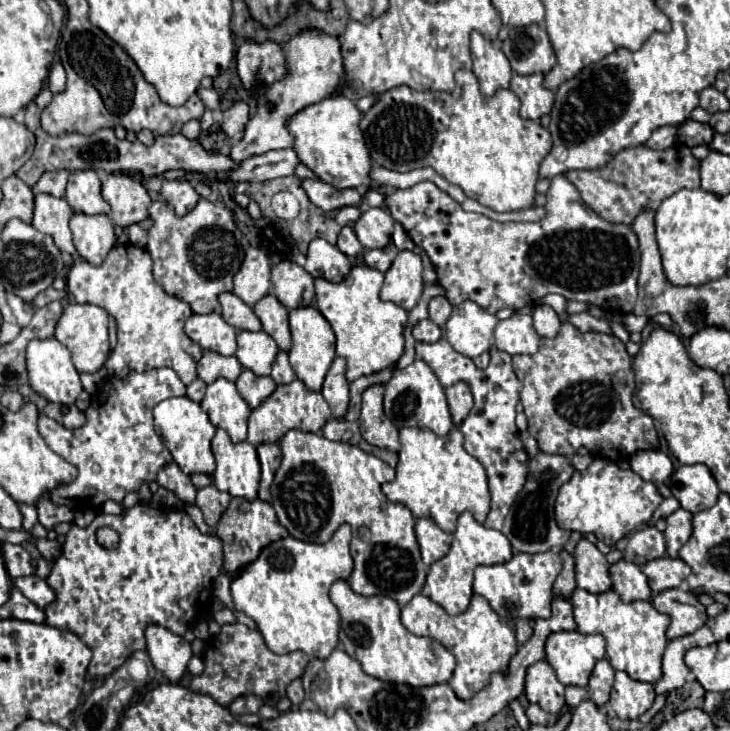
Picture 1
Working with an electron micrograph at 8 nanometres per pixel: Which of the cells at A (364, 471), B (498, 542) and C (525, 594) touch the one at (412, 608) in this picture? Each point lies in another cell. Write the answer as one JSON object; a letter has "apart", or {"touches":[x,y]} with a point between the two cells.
{"A":{"touches":[410,599]},"B":{"touches":[443,607]},"C":{"touches":[491,607]}}

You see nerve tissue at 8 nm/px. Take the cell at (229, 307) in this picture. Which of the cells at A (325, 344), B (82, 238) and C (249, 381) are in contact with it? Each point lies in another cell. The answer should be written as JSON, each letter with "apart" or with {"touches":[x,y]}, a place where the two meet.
{"A":"apart","B":"apart","C":"apart"}

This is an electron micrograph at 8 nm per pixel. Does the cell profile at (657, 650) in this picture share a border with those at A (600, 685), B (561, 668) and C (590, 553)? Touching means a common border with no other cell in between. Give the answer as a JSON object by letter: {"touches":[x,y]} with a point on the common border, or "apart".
{"A":{"touches":[610,663]},"B":{"touches":[595,633]},"C":{"touches":[592,591]}}

